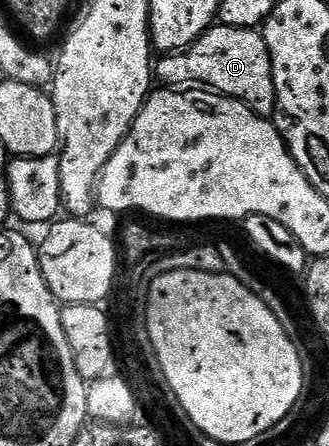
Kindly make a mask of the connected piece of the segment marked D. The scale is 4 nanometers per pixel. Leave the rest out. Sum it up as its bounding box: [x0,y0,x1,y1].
[153,26,275,118]

